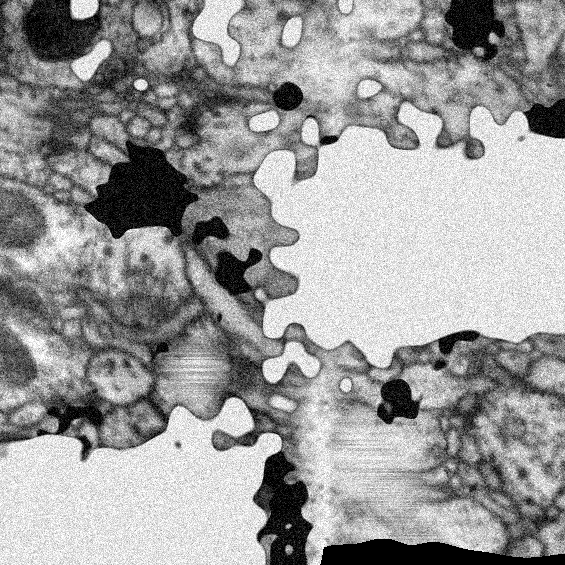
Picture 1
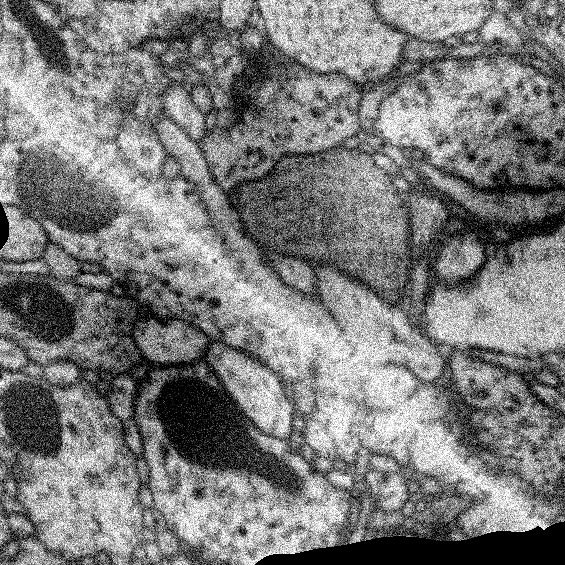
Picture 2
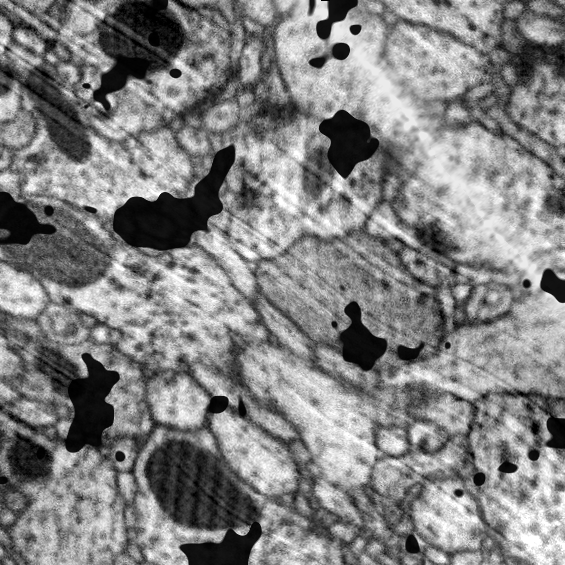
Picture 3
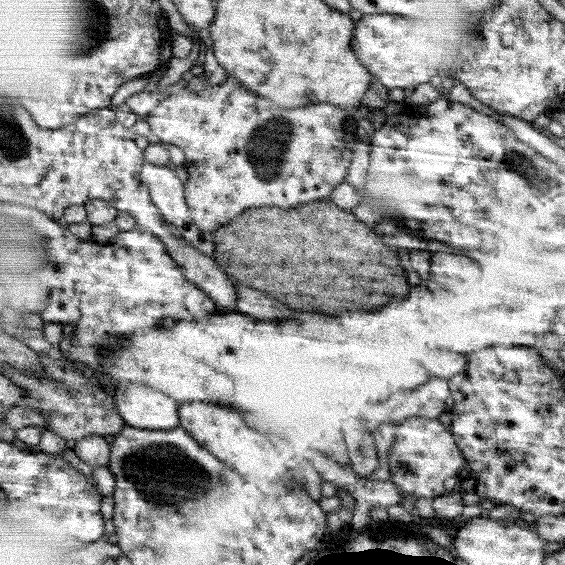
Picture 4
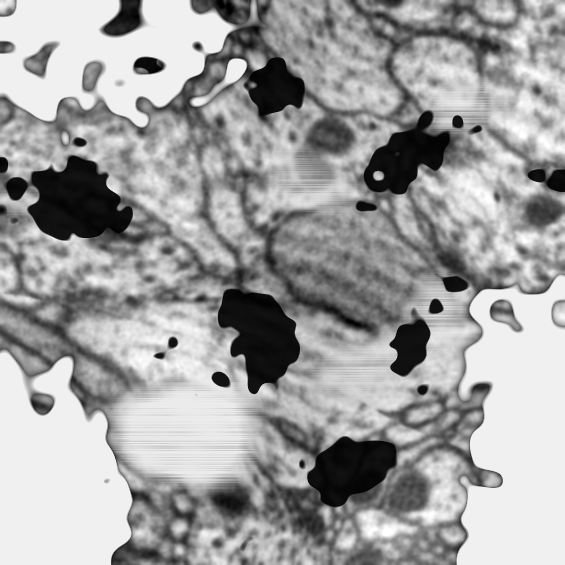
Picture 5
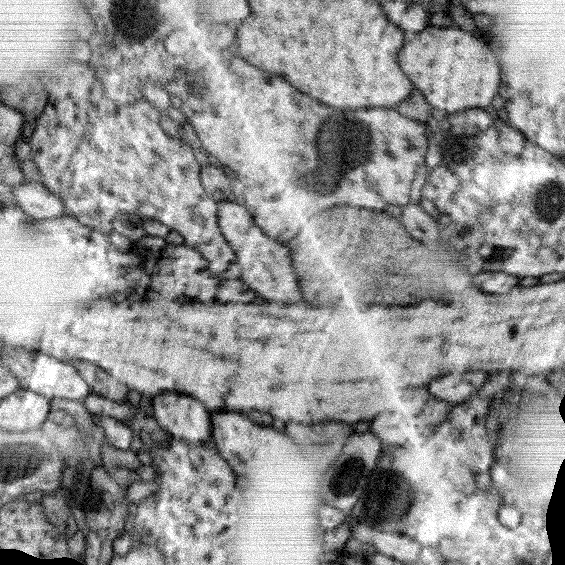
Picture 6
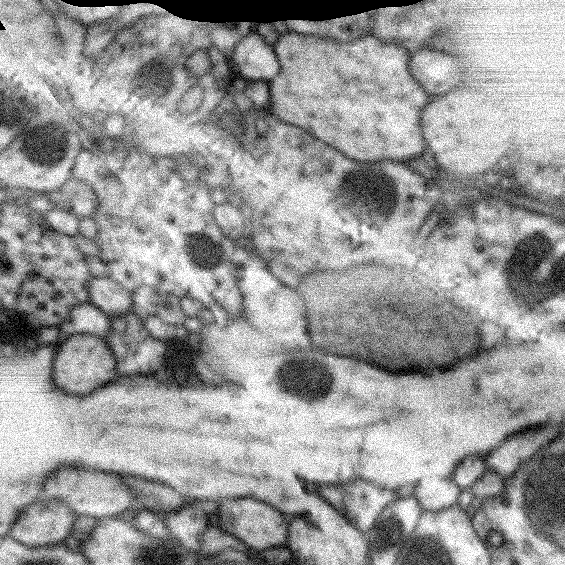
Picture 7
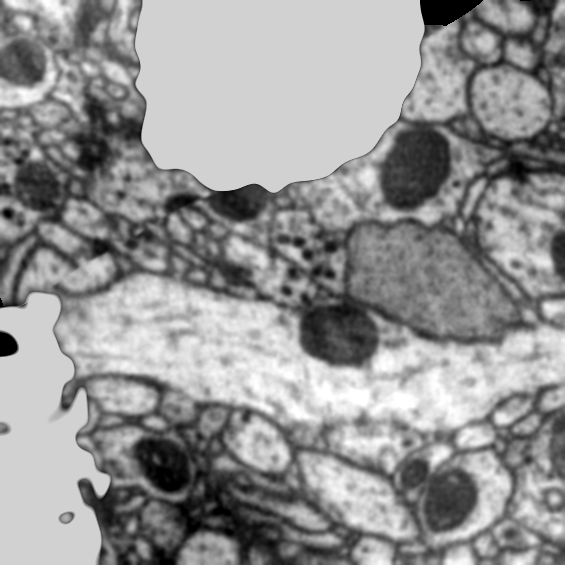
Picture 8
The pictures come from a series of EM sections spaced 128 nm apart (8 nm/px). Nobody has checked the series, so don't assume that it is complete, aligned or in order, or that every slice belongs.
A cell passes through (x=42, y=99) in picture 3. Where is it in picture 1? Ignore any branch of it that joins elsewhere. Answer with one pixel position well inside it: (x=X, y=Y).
(x=25, y=132)

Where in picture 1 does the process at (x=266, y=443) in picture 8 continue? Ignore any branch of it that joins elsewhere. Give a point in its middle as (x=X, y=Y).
(x=115, y=377)

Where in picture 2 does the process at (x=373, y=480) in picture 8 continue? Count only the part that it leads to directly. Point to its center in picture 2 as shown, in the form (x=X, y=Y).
(x=258, y=392)

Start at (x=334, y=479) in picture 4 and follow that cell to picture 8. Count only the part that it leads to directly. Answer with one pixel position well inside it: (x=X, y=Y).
(x=460, y=560)

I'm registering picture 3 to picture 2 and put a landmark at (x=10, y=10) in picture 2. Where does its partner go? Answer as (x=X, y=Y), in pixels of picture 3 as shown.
(x=27, y=89)

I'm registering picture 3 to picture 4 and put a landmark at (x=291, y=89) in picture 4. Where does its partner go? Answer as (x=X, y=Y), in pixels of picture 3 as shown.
(x=345, y=104)

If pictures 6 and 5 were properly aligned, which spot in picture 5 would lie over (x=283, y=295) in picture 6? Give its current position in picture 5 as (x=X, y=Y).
(x=270, y=285)

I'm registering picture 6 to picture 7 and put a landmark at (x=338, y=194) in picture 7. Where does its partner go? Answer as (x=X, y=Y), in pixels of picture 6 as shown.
(x=321, y=137)

